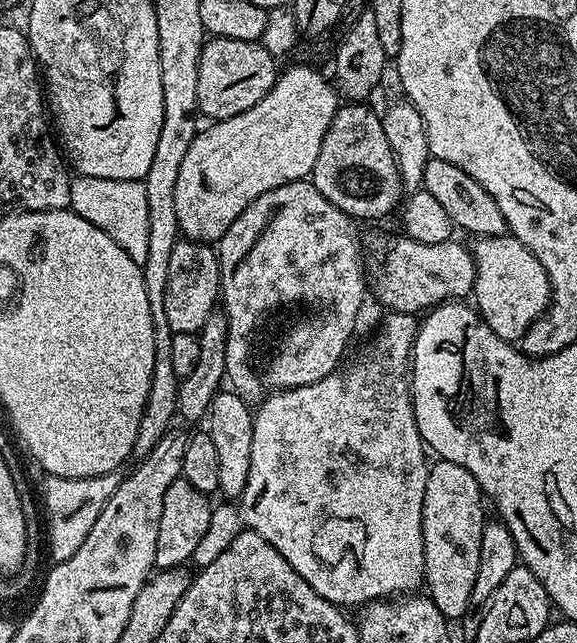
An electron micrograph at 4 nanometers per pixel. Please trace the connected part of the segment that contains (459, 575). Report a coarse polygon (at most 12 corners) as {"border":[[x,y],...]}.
{"border":[[437,459],[422,494],[424,584],[468,609],[486,519],[474,474]]}

